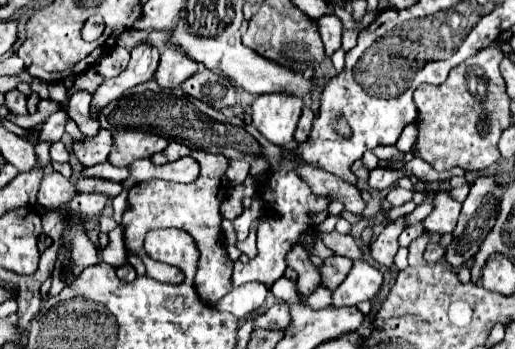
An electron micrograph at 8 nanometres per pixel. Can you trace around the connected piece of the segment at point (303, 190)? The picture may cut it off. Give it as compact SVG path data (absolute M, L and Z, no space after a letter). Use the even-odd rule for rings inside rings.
M283 160L281 166L277 170L273 170L261 182L260 188L263 191L265 206L275 210L279 214L279 218L275 218L275 220L261 220L259 222L259 228L257 228L257 250L259 250L257 258L249 260L247 266L241 264L241 262L235 262L235 268L233 268L233 286L241 286L245 282L257 280L257 282L263 282L269 288L277 278L283 276L283 272L287 268L285 254L297 244L301 232L315 234L315 226L327 218L327 210L325 208L327 208L327 204L331 200L311 194L309 186L295 174L293 164L289 160ZM265 181L269 182L271 190L263 190L262 184ZM309 212L313 212L313 216L309 216Z

